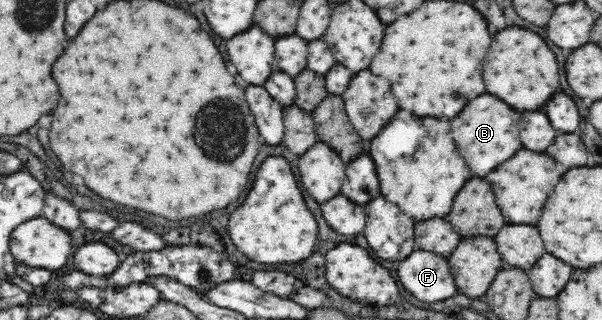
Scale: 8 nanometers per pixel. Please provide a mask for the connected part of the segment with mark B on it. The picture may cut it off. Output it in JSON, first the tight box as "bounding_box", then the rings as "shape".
{"bounding_box":[451,94,521,176],"shape":[[[483,94],[483,96],[477,96],[477,100],[471,100],[465,106],[465,110],[451,120],[455,142],[467,166],[471,168],[473,176],[485,176],[493,172],[499,164],[503,164],[517,150],[521,150],[519,118],[521,114],[517,110],[513,110],[511,106],[507,106],[505,102],[501,102],[491,94]]]}

